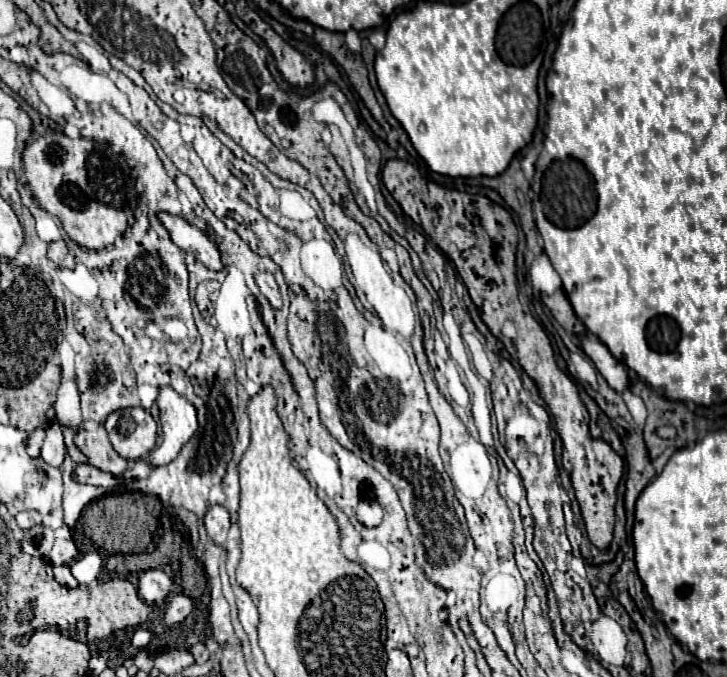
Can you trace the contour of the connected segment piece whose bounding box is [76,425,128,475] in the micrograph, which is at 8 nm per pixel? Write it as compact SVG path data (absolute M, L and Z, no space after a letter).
M100 425L96 431L80 429L76 433L76 447L88 457L90 465L102 471L108 471L112 475L122 475L128 469L128 461L112 449L104 425Z

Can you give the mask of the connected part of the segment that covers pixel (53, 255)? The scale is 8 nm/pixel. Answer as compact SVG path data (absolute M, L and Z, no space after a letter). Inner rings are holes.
M60 239L60 241L52 241L50 247L48 247L48 257L60 265L61 268L74 269L76 266L74 257L69 254L66 243Z

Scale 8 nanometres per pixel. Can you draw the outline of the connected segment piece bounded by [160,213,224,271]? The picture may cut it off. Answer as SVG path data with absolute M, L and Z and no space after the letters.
M160 213L160 221L170 231L172 241L186 253L194 253L210 271L222 271L224 263L220 259L220 251L214 241L208 239L208 235L194 225L190 225L182 217L174 217L168 213Z

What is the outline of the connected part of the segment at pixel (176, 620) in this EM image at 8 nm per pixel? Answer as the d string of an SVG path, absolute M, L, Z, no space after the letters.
M178 593L170 599L170 605L164 615L164 623L168 627L176 627L176 625L180 625L180 621L184 621L184 617L190 615L190 611L192 611L192 601L186 595Z

